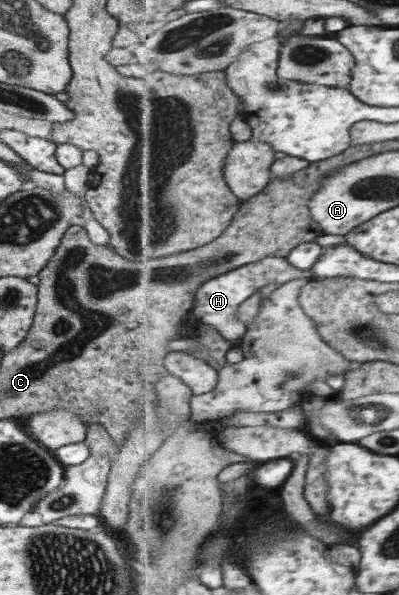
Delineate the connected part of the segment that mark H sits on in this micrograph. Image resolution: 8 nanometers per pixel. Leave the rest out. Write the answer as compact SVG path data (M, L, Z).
M265 257L256 262L241 264L237 269L211 278L201 285L196 295L192 316L212 324L221 332L225 340L239 341L239 337L243 339L246 334L246 329L239 320L239 307L242 303L245 303L251 295L255 294L255 291L259 291L260 287L268 283L275 282L282 286L293 279L309 279L311 274L313 271L297 269L289 263L289 257Z

